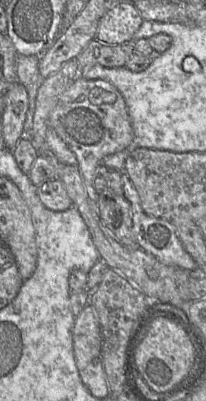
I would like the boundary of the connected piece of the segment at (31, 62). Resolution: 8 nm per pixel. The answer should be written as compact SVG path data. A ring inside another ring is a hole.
M17 55L16 75L17 80L27 90L29 107L23 127L23 137L29 137L31 141L31 130L36 107L36 97L38 89L42 83L42 78L38 70L39 56Z

